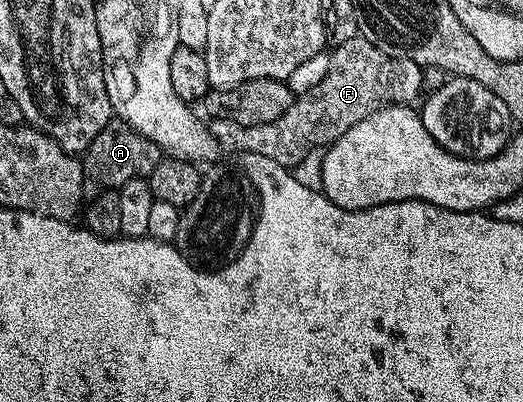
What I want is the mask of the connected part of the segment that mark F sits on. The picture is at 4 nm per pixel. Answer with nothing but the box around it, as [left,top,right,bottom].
[209,37,423,169]

